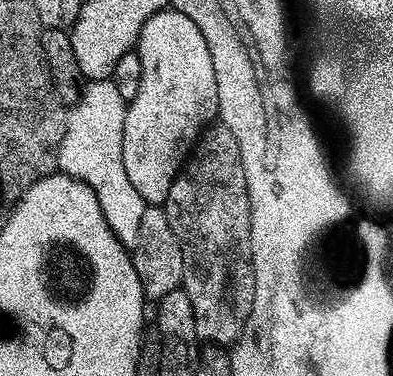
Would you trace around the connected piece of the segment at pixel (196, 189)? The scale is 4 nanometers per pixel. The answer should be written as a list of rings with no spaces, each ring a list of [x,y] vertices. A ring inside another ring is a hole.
[[[213,125],[198,138],[163,206],[183,253],[183,290],[195,309],[198,340],[209,345],[236,343],[253,308],[255,273],[247,181],[241,147],[231,129]]]

